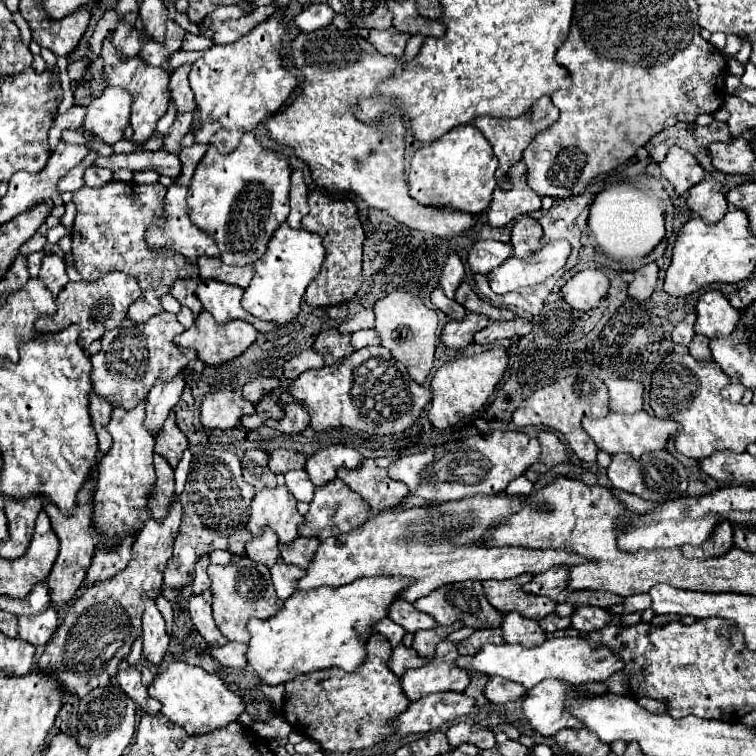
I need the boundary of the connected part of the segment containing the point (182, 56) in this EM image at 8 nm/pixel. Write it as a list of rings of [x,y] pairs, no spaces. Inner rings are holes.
[[[176,51],[171,56],[172,57],[170,57],[169,60],[170,65],[175,70],[186,62],[193,63],[195,60],[199,59],[202,56],[202,51],[192,51],[192,52]]]

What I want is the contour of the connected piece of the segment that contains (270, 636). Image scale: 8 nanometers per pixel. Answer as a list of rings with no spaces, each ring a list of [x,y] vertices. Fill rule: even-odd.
[[[362,577],[334,589],[318,587],[292,593],[274,617],[252,617],[248,621],[248,667],[268,685],[280,685],[292,677],[330,667],[354,671],[366,657],[364,645],[372,633],[370,625],[386,617],[388,605],[406,583],[408,581],[402,577]]]

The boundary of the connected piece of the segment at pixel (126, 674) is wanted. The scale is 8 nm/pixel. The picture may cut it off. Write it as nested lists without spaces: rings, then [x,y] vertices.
[[[122,663],[118,667],[118,683],[120,687],[128,693],[128,697],[138,703],[140,709],[144,709],[146,713],[158,713],[160,711],[160,705],[154,697],[148,695],[146,687],[142,685],[142,679],[140,679],[140,671],[138,667],[134,665],[128,665],[128,663]]]

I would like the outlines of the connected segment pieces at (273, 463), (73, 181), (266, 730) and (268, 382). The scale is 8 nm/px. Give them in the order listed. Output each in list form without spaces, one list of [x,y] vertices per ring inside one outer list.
[[[274,449],[268,455],[270,455],[268,465],[272,473],[286,473],[288,469],[300,469],[306,461],[306,455],[294,449]]]
[[[90,151],[88,155],[86,155],[86,159],[78,165],[78,167],[74,167],[64,179],[60,179],[58,181],[58,192],[62,194],[66,191],[74,191],[74,189],[78,189],[80,187],[80,183],[82,183],[82,177],[84,177],[84,171],[98,159],[100,155],[96,153],[96,151]]]
[[[278,715],[278,717],[270,719],[268,723],[262,723],[262,721],[252,723],[252,731],[254,731],[256,735],[264,737],[264,739],[278,739],[278,741],[280,741],[280,739],[288,737],[288,733],[292,731],[292,726],[284,721],[283,716]]]
[[[258,377],[254,381],[248,381],[242,389],[242,395],[244,399],[252,401],[252,403],[258,403],[266,393],[270,393],[272,389],[276,389],[280,385],[280,379],[278,377]]]

